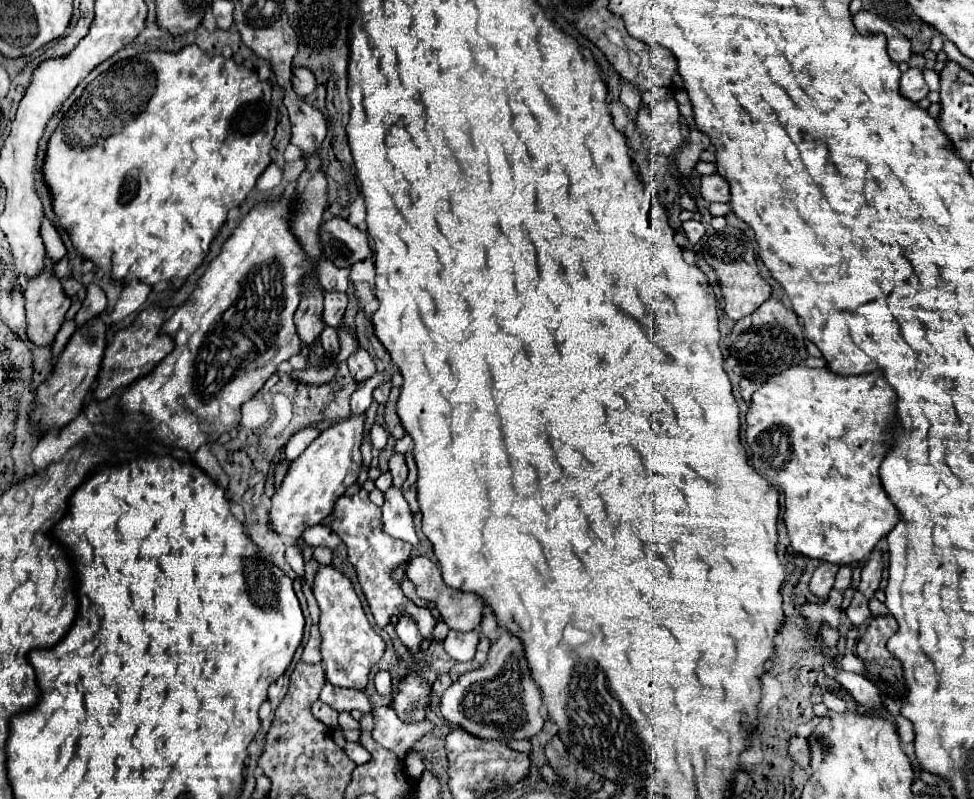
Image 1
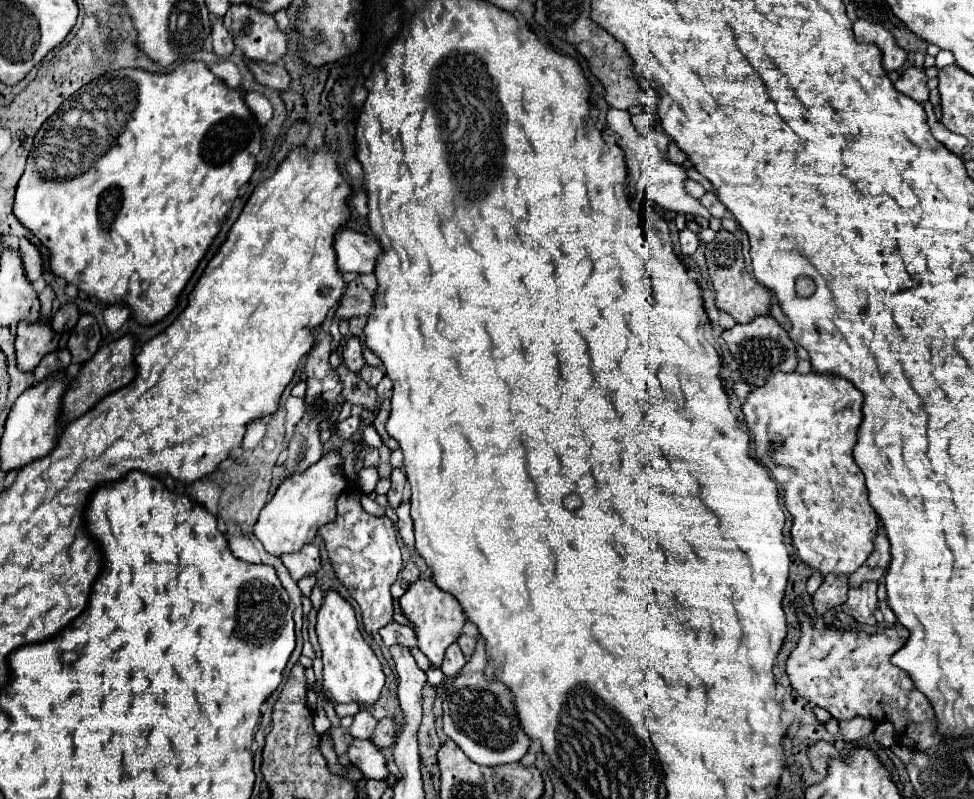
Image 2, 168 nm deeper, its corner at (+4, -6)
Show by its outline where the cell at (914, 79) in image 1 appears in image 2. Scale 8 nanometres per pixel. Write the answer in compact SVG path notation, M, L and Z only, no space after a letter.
M909 67L903 71L903 75L899 77L899 81L895 83L895 87L905 93L907 97L915 99L917 103L925 103L929 99L929 89L927 89L927 75L923 69L915 69Z

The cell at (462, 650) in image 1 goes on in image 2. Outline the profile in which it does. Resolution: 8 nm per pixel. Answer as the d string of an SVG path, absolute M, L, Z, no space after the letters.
M453 643L453 645L449 645L447 647L447 651L445 651L445 659L443 659L443 665L441 665L441 669L443 669L443 673L447 675L447 677L453 677L453 675L457 675L463 667L465 667L465 655L461 653L461 647L457 645L457 643Z

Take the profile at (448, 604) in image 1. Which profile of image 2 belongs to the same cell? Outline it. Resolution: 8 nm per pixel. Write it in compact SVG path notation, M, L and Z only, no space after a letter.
M431 579L413 581L399 601L401 601L401 609L405 611L409 621L415 625L415 633L419 637L419 649L429 657L431 667L441 665L445 649L457 641L463 625L467 623L467 617L461 605L453 595L441 591Z

